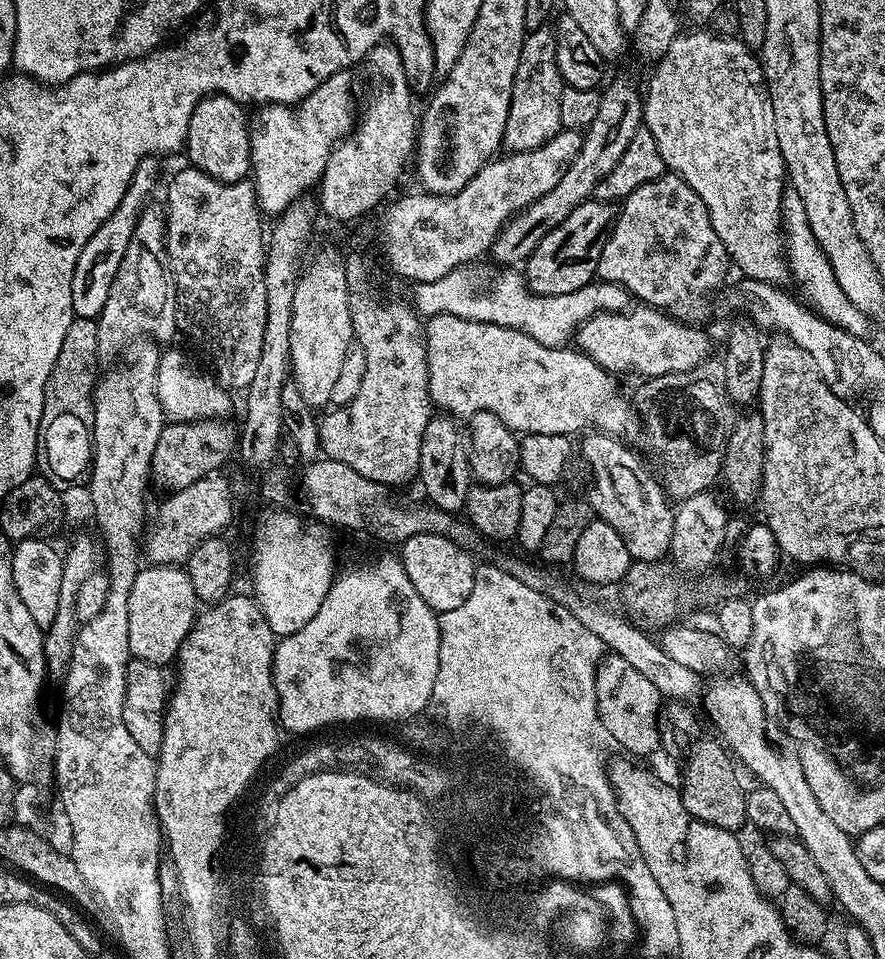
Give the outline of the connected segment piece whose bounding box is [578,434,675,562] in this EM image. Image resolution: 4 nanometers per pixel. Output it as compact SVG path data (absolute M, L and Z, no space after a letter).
M595 434L588 436L584 440L584 445L579 445L578 452L584 455L584 460L588 463L588 468L592 471L592 496L590 503L593 513L599 519L605 520L622 538L626 544L626 550L632 555L633 561L640 560L660 560L669 555L672 547L672 535L674 534L674 508L666 495L661 481L655 475L648 473L648 468L627 448L623 439L611 434Z

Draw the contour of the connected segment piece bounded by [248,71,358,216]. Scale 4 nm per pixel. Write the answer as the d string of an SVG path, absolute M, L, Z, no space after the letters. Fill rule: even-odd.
M347 71L336 72L330 78L326 78L326 82L322 82L322 86L318 86L318 90L311 92L306 98L302 98L297 104L265 104L257 107L250 116L250 127L248 133L250 134L250 146L252 147L252 167L250 169L250 179L256 190L256 203L261 213L267 214L268 212L272 216L276 216L279 212L287 213L291 209L292 205L297 203L301 199L300 196L307 188L315 189L320 184L326 166L328 165L329 158L332 157L332 149L337 144L341 143L353 131L354 125L358 120L358 108L352 105L352 80L348 77Z

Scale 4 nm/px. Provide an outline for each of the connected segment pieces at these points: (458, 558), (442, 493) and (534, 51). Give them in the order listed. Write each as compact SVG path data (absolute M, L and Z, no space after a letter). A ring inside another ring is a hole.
M418 533L401 543L400 557L407 577L433 612L456 610L469 598L474 586L476 562L463 547L444 534Z
M436 414L429 419L420 439L420 471L418 480L424 483L427 503L451 514L463 513L466 494L472 488L474 477L468 462L466 436L460 433L455 419L447 414Z
M548 26L533 27L524 38L516 84L512 88L510 114L506 118L503 147L512 152L524 152L540 148L558 135L562 129L562 94L565 87L556 65L555 31Z

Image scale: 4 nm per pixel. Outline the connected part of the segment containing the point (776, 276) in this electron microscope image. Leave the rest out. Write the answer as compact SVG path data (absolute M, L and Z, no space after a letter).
M696 30L700 32L688 32L677 36L676 41L670 46L670 50L655 65L656 73L652 76L652 81L648 84L648 92L644 96L644 122L643 127L654 134L654 140L658 142L658 150L664 159L665 169L673 176L682 177L702 198L710 214L710 220L716 233L722 238L722 246L726 246L729 261L736 264L745 272L749 281L760 281L772 285L783 285L783 280L789 279L790 273L786 263L785 253L782 251L782 236L776 231L781 231L782 220L780 224L780 211L784 208L784 184L786 188L786 165L780 147L778 146L778 130L774 126L774 106L768 97L768 84L764 80L764 69L758 59L757 53L752 52L746 45L740 41L740 38L729 38L727 36L718 36L712 30Z

